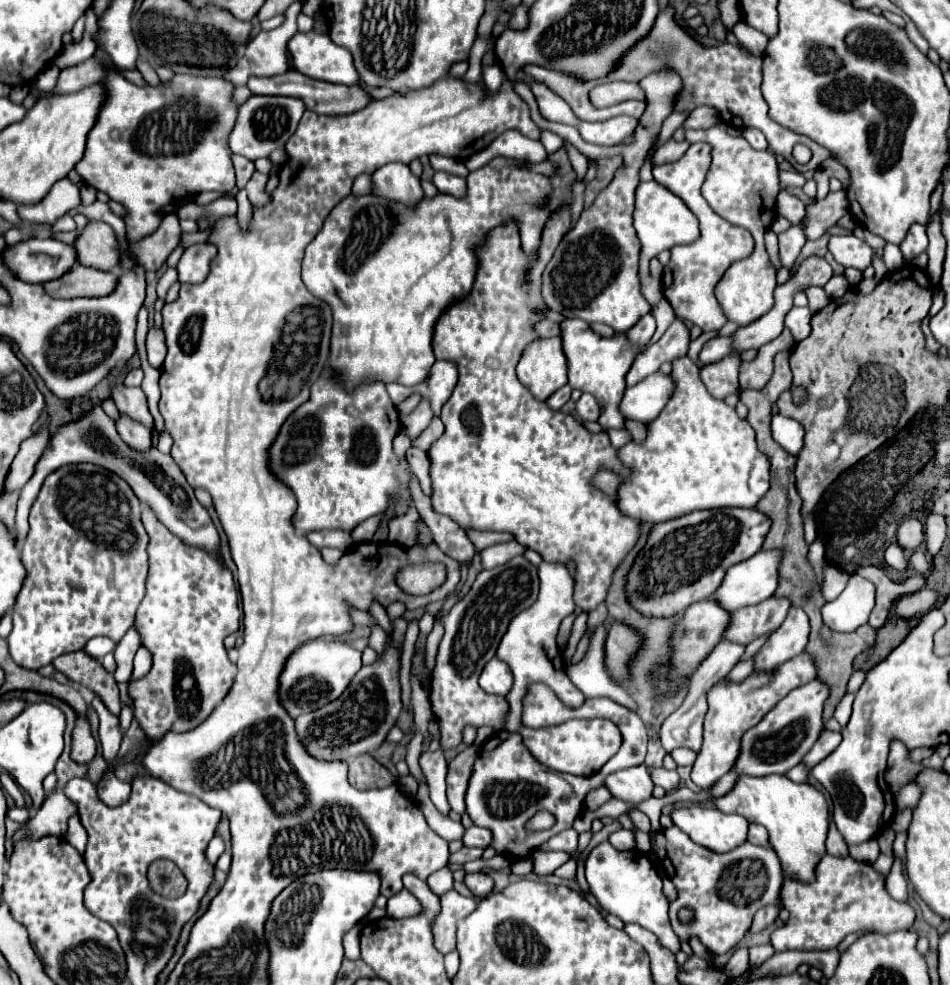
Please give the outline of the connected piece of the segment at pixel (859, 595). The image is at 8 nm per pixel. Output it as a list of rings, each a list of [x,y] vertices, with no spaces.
[[[852,574],[850,576],[850,580],[848,580],[848,586],[844,588],[844,592],[836,598],[836,600],[828,600],[826,596],[824,596],[828,604],[822,608],[822,618],[824,618],[824,622],[832,628],[832,630],[836,630],[836,632],[854,632],[858,626],[862,626],[862,624],[866,624],[868,622],[868,616],[870,616],[870,612],[872,612],[872,608],[874,608],[874,584],[870,582],[870,580],[866,580],[866,578],[862,578],[862,576],[858,576],[858,574]]]

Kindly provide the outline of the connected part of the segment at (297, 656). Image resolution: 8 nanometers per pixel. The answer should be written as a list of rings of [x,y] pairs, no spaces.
[[[326,638],[312,640],[288,658],[288,664],[284,666],[284,672],[280,676],[280,700],[292,718],[322,708],[328,702],[336,700],[348,688],[360,666],[360,652],[348,642]]]

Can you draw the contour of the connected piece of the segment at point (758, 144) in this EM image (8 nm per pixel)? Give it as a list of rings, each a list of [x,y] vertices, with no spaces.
[[[744,128],[744,130],[742,130],[742,136],[744,136],[744,138],[748,140],[748,144],[750,144],[752,148],[756,148],[756,150],[766,150],[766,148],[768,148],[766,138],[764,138],[764,134],[762,134],[760,130]]]

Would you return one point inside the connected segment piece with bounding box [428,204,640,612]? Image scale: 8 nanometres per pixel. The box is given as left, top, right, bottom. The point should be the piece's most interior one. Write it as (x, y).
(506, 462)

